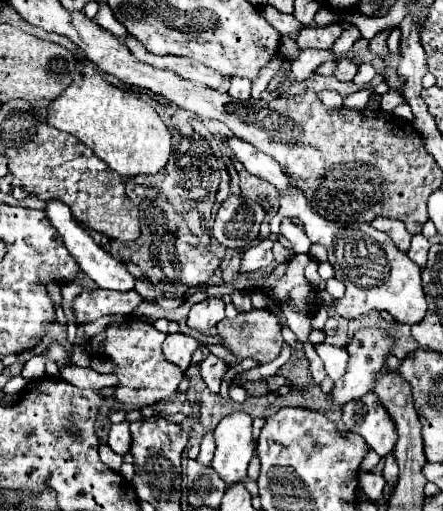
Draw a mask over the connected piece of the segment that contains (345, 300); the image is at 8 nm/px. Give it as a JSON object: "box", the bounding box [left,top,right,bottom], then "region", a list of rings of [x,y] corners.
{"box":[227,134,427,326],"region":[[[229,134],[227,142],[235,158],[247,168],[247,172],[259,178],[265,178],[281,194],[281,208],[271,220],[271,232],[279,230],[281,218],[285,216],[299,218],[305,226],[305,234],[309,236],[309,240],[319,242],[327,248],[329,262],[335,270],[335,276],[347,288],[345,296],[334,301],[332,306],[335,312],[339,312],[339,315],[345,319],[354,319],[365,312],[379,310],[379,312],[389,312],[397,322],[409,324],[409,326],[423,320],[427,312],[427,302],[425,302],[425,294],[421,288],[421,268],[413,264],[413,260],[405,252],[399,252],[385,232],[377,232],[371,224],[359,224],[357,230],[353,230],[353,228],[345,228],[341,224],[333,224],[321,218],[309,206],[301,190],[289,184],[289,178],[281,172],[281,166],[275,160],[271,160],[271,156],[259,152],[257,148],[253,148],[253,144],[237,138],[235,134]]]}

